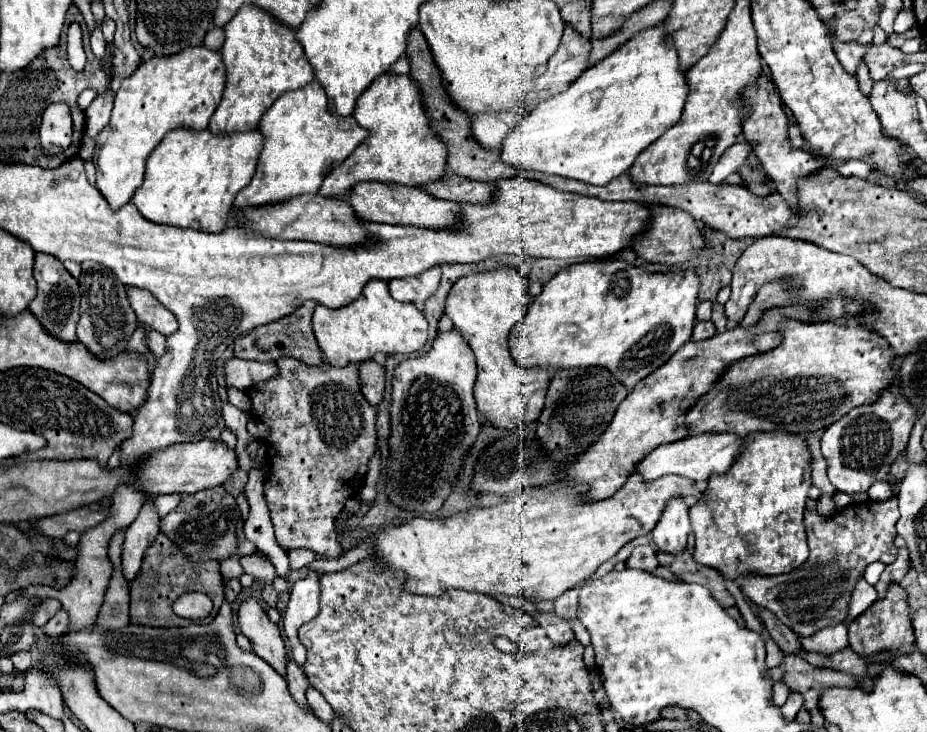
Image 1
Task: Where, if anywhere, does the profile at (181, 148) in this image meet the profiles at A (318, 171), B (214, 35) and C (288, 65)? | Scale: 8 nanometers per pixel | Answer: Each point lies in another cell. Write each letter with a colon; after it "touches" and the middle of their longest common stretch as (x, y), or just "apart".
A: touches (255, 170)
B: apart
C: touches (230, 133)

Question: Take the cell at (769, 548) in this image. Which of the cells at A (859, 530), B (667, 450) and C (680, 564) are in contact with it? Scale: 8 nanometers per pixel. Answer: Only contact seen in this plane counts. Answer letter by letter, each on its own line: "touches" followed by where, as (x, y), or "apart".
A: touches (793, 568)
B: touches (732, 463)
C: touches (706, 565)

